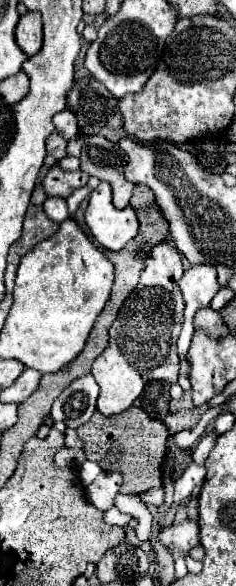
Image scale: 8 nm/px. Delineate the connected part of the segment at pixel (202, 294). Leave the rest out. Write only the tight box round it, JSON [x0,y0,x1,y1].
[178,265,220,359]

